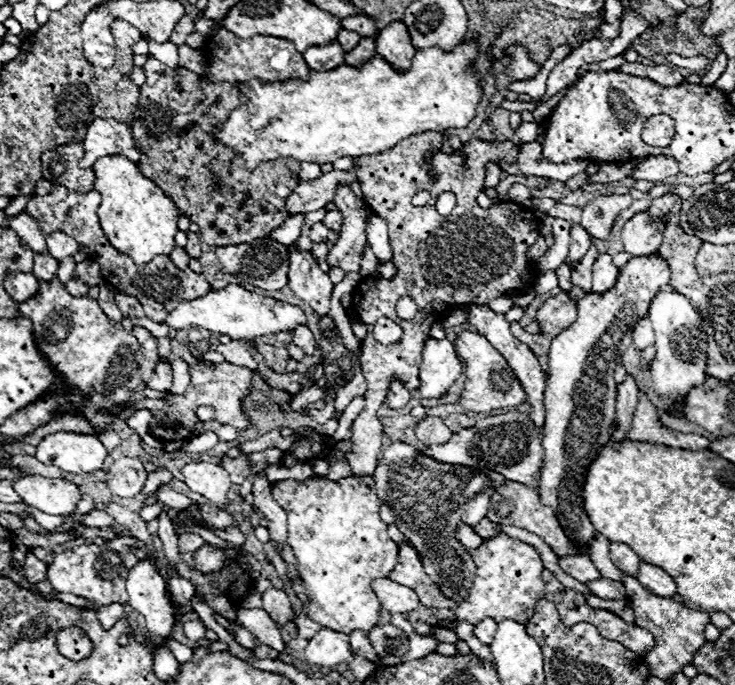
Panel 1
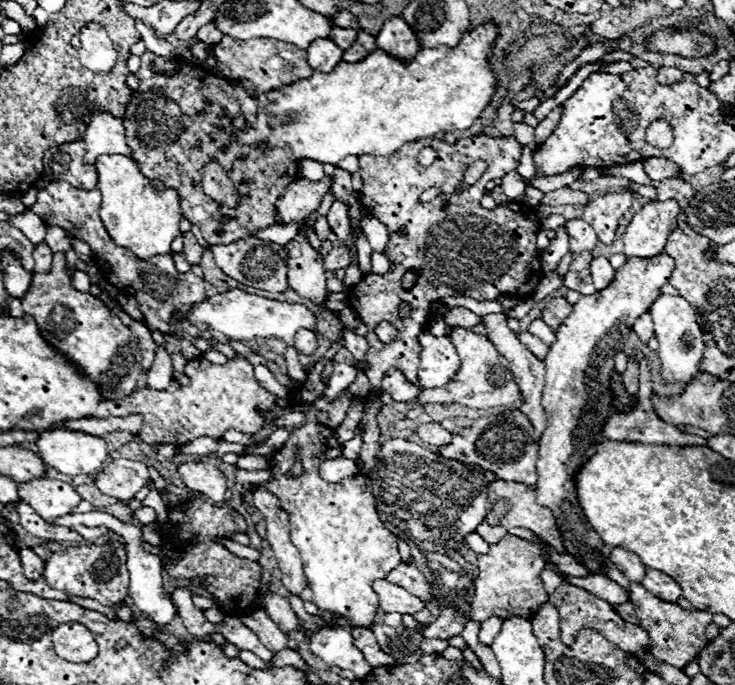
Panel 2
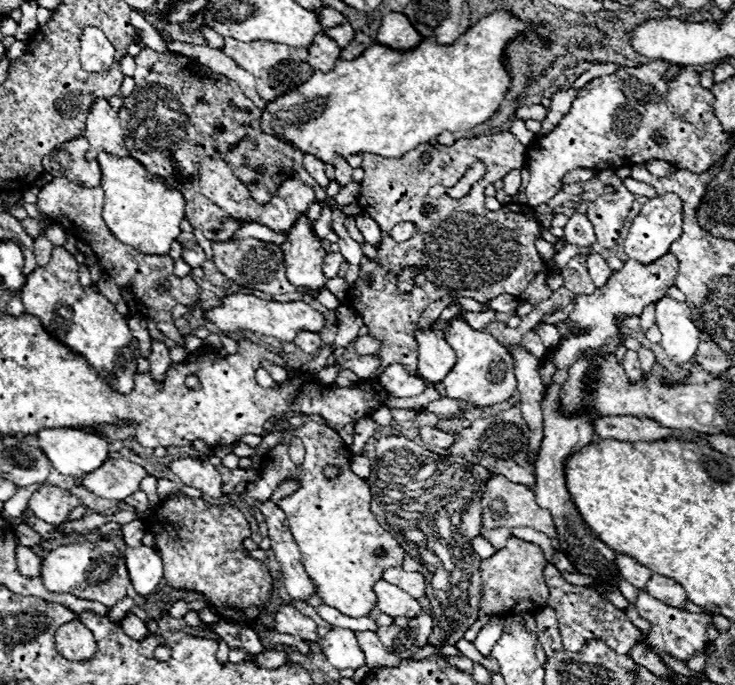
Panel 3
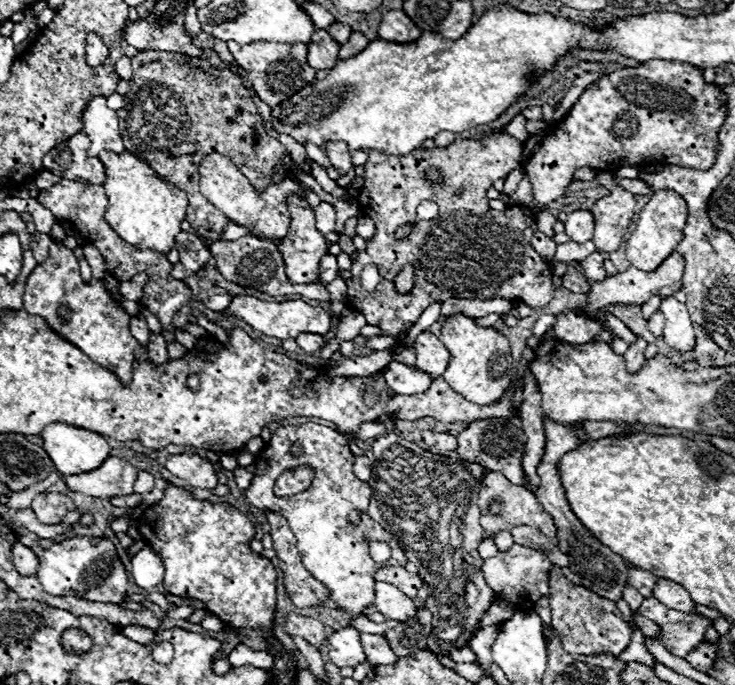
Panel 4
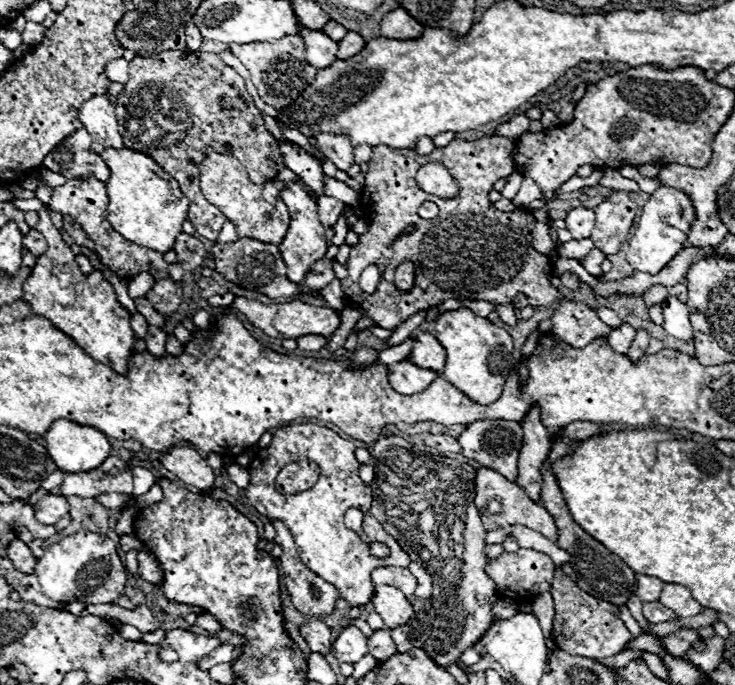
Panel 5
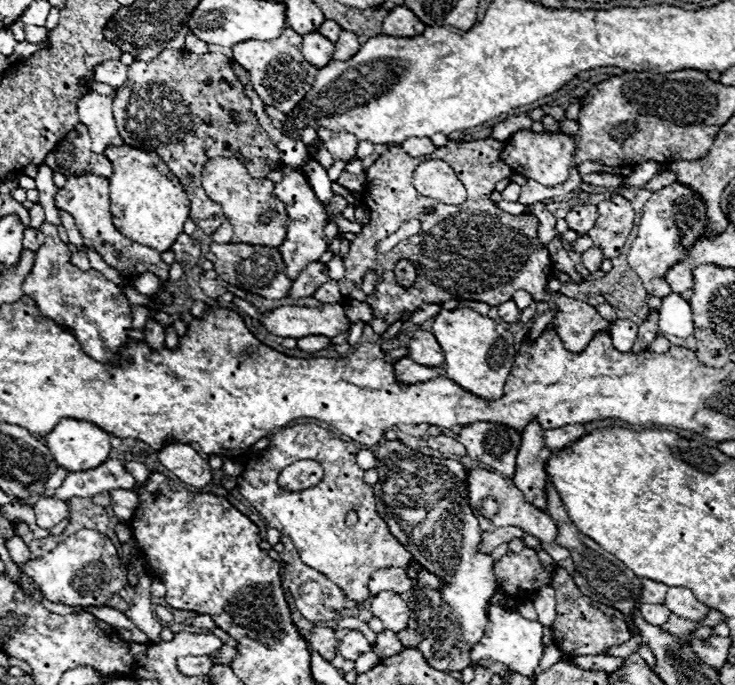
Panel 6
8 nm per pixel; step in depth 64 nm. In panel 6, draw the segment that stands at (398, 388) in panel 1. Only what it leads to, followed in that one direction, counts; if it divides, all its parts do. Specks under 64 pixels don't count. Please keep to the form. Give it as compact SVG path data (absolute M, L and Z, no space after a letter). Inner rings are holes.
M402 358L394 364L394 376L396 376L396 382L400 386L414 386L414 384L422 384L422 382L428 382L428 380L434 380L438 376L444 374L444 368L438 368L434 370L432 366L418 366L416 362L410 362L410 358Z

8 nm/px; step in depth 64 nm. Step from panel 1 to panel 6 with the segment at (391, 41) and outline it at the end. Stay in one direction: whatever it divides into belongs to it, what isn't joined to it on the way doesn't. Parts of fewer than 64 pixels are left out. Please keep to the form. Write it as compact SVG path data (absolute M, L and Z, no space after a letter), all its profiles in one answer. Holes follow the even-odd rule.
M398 6L394 10L388 12L388 16L382 22L382 34L386 36L402 36L402 38L410 38L410 36L420 36L424 32L424 24L412 14L412 10L408 10L406 6Z

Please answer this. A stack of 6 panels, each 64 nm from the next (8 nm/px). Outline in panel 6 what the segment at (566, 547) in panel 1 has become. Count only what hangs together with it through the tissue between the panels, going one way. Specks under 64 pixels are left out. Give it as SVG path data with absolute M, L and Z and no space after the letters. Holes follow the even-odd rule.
M474 468L474 470L470 470L470 476L468 476L468 490L470 490L470 506L472 506L474 514L478 514L480 528L484 532L500 528L500 526L518 526L518 528L524 528L526 532L530 532L532 536L536 536L544 542L554 542L556 540L558 530L556 530L554 520L546 512L542 512L540 508L526 502L524 494L510 480L506 480L504 476L500 476L496 472L490 472L490 470L484 470L484 468ZM488 500L498 502L498 512L496 514L494 514L494 510L484 508Z

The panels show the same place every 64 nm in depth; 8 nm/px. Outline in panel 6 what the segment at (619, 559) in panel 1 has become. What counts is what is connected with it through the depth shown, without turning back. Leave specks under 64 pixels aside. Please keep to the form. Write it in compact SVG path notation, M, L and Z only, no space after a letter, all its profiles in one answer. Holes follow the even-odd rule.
M642 580L642 594L640 600L646 604L664 604L664 596L666 596L668 586L662 582L654 582L654 580Z

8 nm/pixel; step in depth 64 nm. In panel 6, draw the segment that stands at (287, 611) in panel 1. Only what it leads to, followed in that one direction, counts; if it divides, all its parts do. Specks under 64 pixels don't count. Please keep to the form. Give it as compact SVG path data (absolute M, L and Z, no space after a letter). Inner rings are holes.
M314 626L310 630L310 648L320 652L326 660L332 660L336 656L336 636L334 636L334 630L332 628L326 628L326 626Z

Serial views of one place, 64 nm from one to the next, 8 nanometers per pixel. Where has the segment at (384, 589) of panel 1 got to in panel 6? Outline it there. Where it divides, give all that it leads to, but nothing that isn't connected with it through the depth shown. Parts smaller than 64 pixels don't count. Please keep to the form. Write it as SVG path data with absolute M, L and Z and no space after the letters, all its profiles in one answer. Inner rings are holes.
M392 590L378 592L372 598L370 612L384 622L386 630L392 630L392 632L404 630L408 626L410 614L412 614L410 606L400 598L400 594L396 594Z

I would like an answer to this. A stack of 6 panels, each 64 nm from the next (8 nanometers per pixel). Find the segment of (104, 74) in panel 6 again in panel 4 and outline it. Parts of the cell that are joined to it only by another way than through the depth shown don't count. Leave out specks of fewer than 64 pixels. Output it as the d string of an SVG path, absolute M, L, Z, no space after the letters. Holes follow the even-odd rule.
M122 56L118 62L116 62L116 72L122 80L130 80L132 78L132 60L128 56Z

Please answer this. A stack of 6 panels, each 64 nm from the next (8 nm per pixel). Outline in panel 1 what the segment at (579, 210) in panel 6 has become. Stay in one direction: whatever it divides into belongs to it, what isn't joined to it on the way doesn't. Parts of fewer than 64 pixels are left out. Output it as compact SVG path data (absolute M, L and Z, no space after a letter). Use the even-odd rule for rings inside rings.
M576 224L576 226L572 226L570 228L570 250L568 250L568 262L570 264L578 264L582 258L584 258L584 254L586 254L586 250L590 248L590 234L580 226L580 224Z

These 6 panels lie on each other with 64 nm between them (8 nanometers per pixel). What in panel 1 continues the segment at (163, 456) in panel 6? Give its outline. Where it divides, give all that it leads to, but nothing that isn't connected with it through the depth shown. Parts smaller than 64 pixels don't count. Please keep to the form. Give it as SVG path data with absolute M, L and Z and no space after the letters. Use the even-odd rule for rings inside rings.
M190 462L182 470L182 482L196 494L216 502L228 504L228 490L232 486L228 472L212 462Z

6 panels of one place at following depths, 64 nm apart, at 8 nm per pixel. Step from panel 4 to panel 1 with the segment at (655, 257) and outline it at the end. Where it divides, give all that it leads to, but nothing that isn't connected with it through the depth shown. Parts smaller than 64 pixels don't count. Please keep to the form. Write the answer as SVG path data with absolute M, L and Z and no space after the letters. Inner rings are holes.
M638 212L634 214L620 232L624 250L632 256L648 256L656 254L662 244L664 226L658 220L652 220L648 214Z

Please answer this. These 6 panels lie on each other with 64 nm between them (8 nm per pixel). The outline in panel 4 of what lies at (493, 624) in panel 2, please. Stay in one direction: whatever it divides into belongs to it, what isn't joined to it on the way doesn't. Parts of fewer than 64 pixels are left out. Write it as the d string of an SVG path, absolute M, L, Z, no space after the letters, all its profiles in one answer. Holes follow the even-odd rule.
M500 622L494 624L494 626L486 626L486 628L480 628L474 636L474 640L470 640L470 646L472 650L476 652L476 656L480 658L482 664L486 662L492 662L492 656L490 656L490 646L494 644L496 636L498 636L498 630L500 630Z

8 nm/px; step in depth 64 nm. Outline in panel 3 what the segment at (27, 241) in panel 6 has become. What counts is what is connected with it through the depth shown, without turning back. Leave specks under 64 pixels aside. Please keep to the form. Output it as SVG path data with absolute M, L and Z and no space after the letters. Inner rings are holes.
M38 236L34 240L34 258L38 266L46 266L52 258L52 244L46 240L46 236Z

